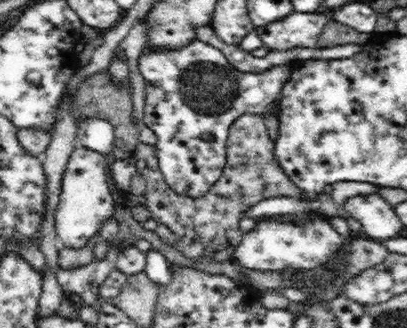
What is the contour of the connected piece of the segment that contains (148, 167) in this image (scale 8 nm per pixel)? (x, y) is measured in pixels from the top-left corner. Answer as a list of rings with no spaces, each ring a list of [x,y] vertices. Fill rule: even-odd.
[[[243,112],[230,126],[227,140],[226,164],[221,177],[205,195],[198,196],[197,199],[177,195],[165,183],[158,167],[156,145],[139,144],[135,148],[135,165],[137,173],[146,181],[145,204],[152,213],[152,219],[164,223],[171,230],[175,235],[172,247],[189,259],[221,262],[232,259],[233,249],[241,243],[244,236],[239,228],[239,221],[260,201],[279,197],[298,199],[305,203],[311,200],[281,169],[274,154],[275,144],[269,140],[269,119],[265,119],[260,112]]]

